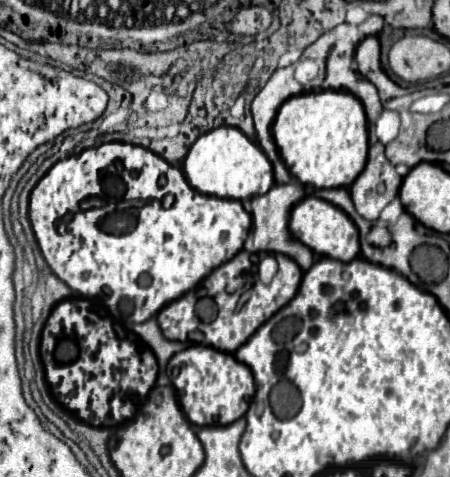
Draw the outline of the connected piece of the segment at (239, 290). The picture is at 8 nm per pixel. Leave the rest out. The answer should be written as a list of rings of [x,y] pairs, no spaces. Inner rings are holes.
[[[246,250],[238,252],[232,260],[224,262],[218,266],[204,282],[202,286],[208,290],[208,296],[216,302],[218,306],[218,316],[212,322],[202,322],[196,316],[196,310],[178,310],[178,300],[172,302],[168,308],[160,310],[158,314],[158,324],[168,340],[178,340],[184,344],[198,344],[206,342],[212,348],[220,348],[222,352],[234,354],[268,318],[272,318],[282,306],[286,306],[298,292],[300,280],[302,280],[302,270],[300,266],[284,256],[276,254],[278,260],[278,272],[272,278],[270,284],[262,284],[260,278],[256,276],[256,262],[262,258],[254,256]]]

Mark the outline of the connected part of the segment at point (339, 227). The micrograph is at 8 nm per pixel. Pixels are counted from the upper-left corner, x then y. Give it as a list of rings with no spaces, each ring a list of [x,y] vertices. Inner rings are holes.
[[[306,196],[304,200],[300,200],[292,210],[290,230],[302,244],[306,244],[316,254],[330,256],[330,258],[336,258],[340,262],[354,260],[360,254],[358,228],[352,222],[352,218],[344,210],[340,210],[338,206],[334,206],[334,204],[330,204],[330,202],[322,200],[322,198]]]

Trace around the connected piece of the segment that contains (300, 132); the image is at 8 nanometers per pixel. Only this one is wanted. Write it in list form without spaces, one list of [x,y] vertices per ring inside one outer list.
[[[344,90],[308,92],[288,98],[272,126],[278,150],[290,174],[312,188],[348,188],[364,170],[368,124],[362,102]]]

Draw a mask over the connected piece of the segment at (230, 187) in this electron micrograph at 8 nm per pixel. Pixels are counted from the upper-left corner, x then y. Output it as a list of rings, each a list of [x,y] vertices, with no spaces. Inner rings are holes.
[[[220,126],[202,134],[184,158],[184,174],[192,188],[218,198],[246,200],[256,194],[266,194],[274,186],[274,172],[268,156],[234,126]]]

